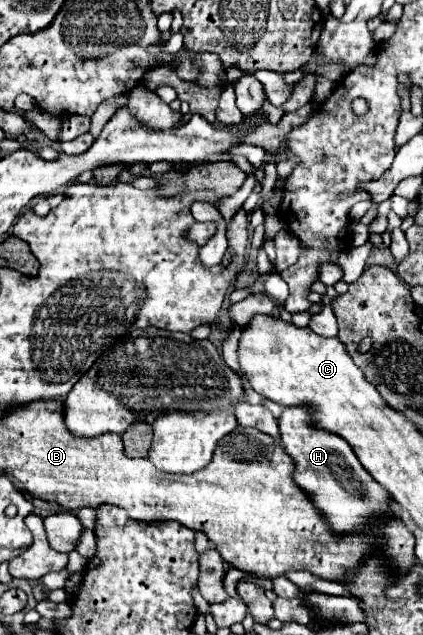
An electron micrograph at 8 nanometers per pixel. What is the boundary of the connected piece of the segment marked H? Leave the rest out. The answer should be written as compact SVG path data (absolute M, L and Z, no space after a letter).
M284 407L278 425L282 445L296 461L296 485L300 485L312 495L316 507L328 517L330 529L334 533L348 533L348 529L360 529L368 523L372 511L392 513L388 505L388 491L380 489L380 485L376 485L376 481L372 481L372 477L364 473L364 467L360 465L360 461L356 461L356 455L352 453L348 441L314 425L310 407Z

